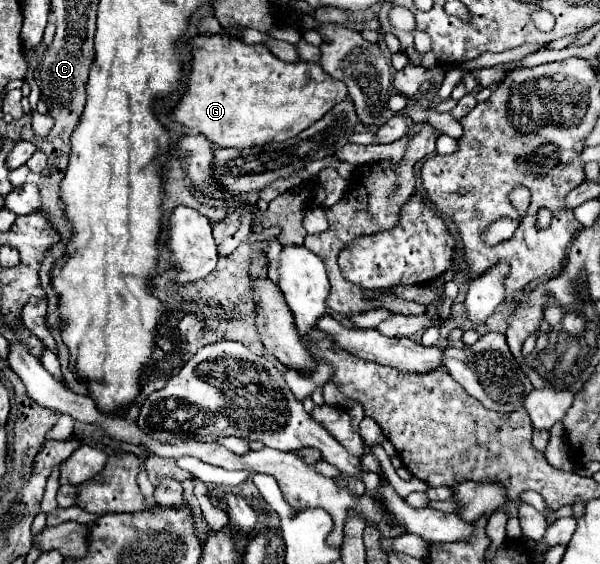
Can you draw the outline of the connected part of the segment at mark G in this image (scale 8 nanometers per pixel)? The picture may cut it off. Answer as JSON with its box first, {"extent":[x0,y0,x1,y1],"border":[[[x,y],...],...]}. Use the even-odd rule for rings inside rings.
{"extent":[172,33,348,147],"border":[[[228,33],[220,35],[198,35],[188,41],[192,55],[192,69],[188,73],[188,91],[176,103],[172,117],[188,129],[198,129],[206,139],[220,147],[252,147],[268,141],[292,139],[312,123],[322,119],[336,103],[348,97],[348,87],[342,81],[324,75],[316,63],[284,63],[274,57],[264,45],[246,45]]]}

